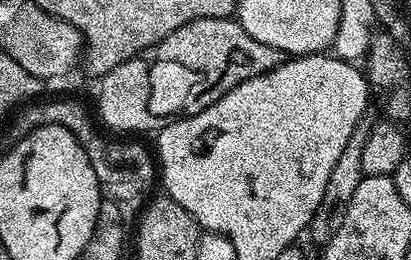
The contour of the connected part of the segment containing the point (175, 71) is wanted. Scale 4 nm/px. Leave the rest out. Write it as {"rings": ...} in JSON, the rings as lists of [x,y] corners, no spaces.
{"rings":[[[232,16],[204,17],[183,23],[164,37],[152,54],[149,74],[151,115],[162,119],[190,117],[215,103],[247,79],[255,79],[280,65],[283,54],[259,39],[251,39]]]}

